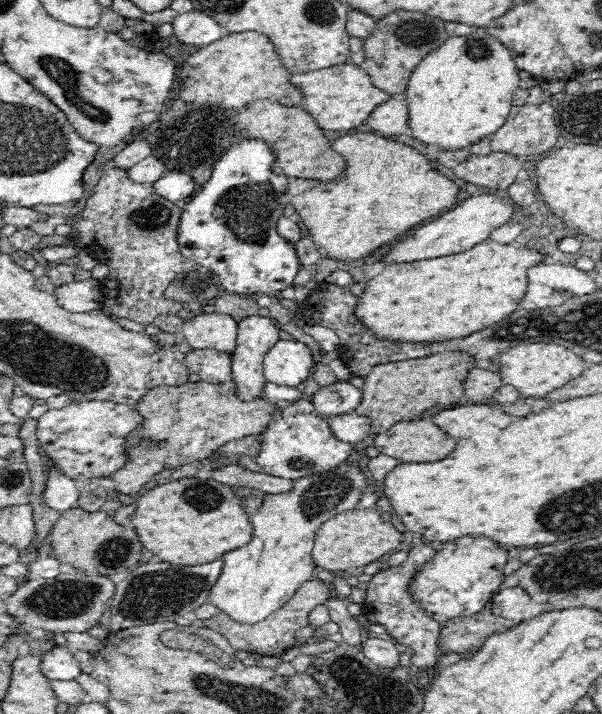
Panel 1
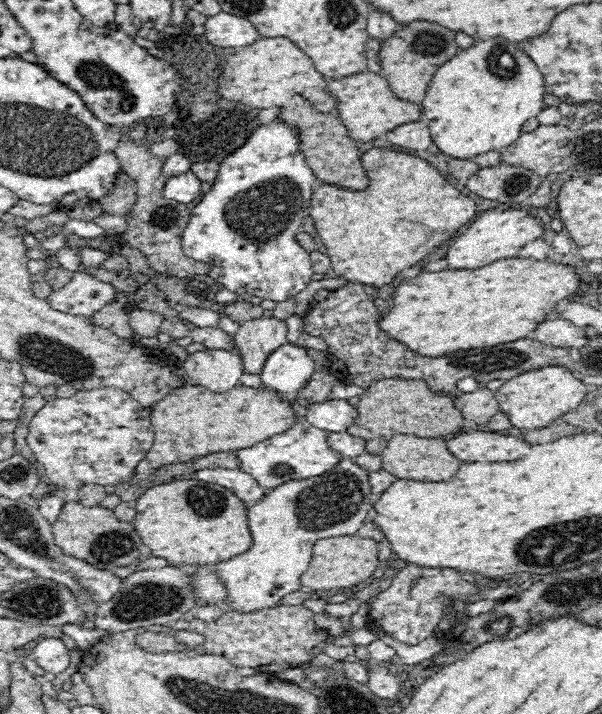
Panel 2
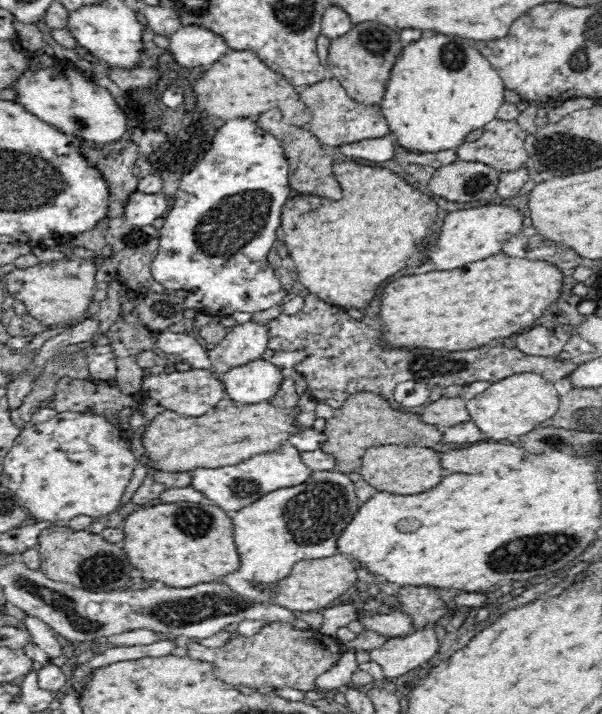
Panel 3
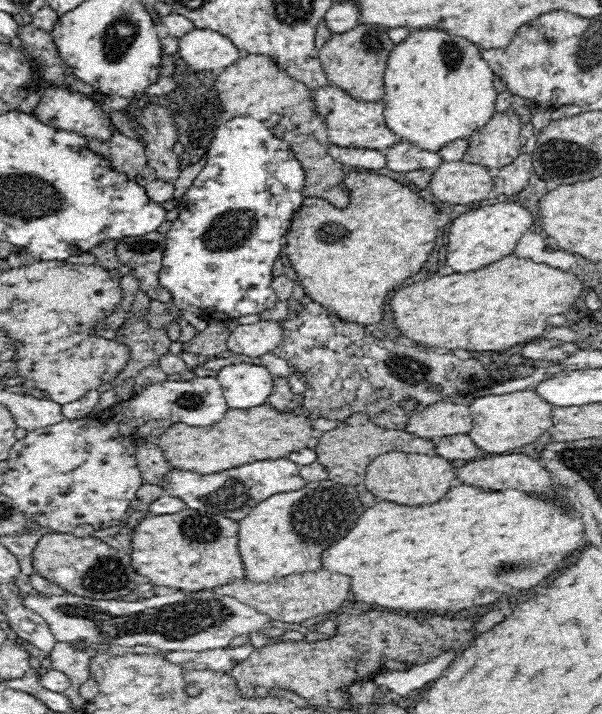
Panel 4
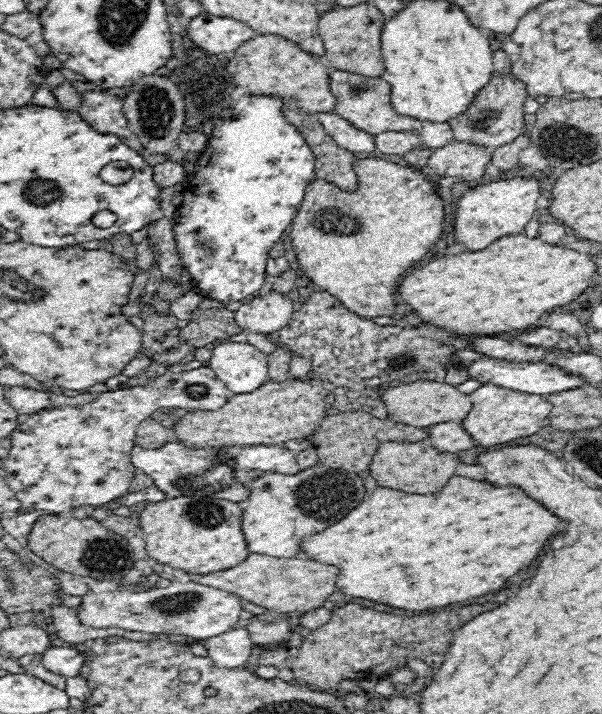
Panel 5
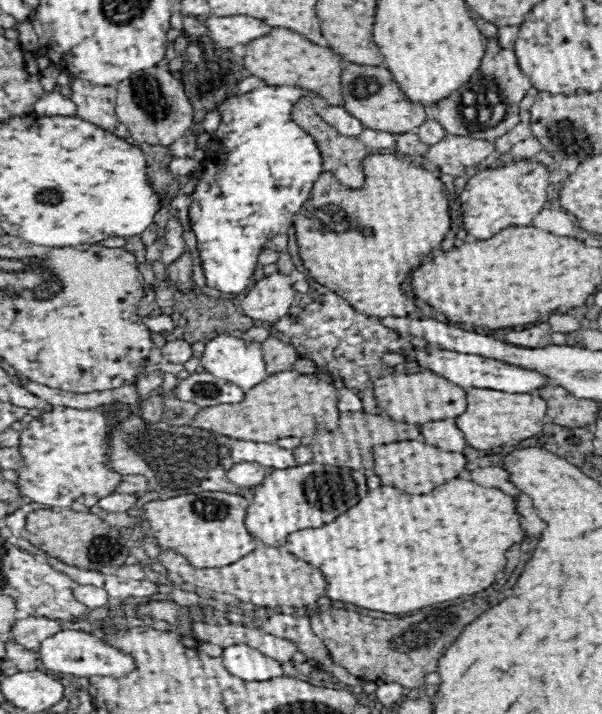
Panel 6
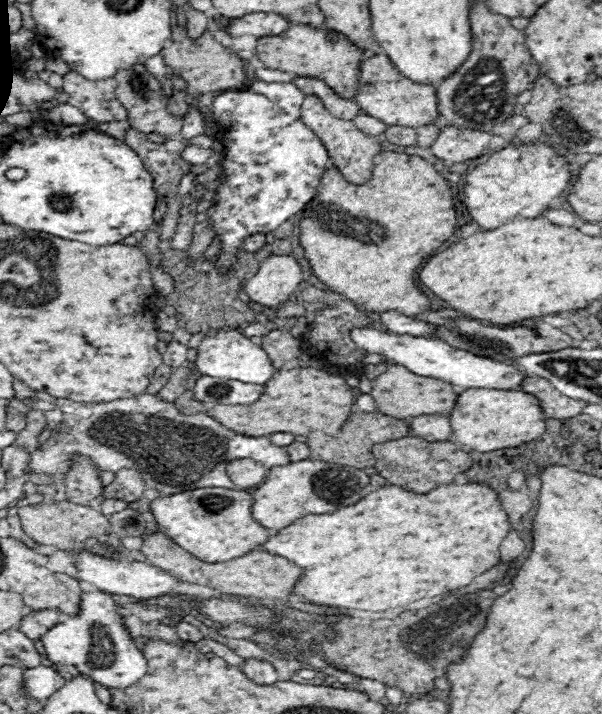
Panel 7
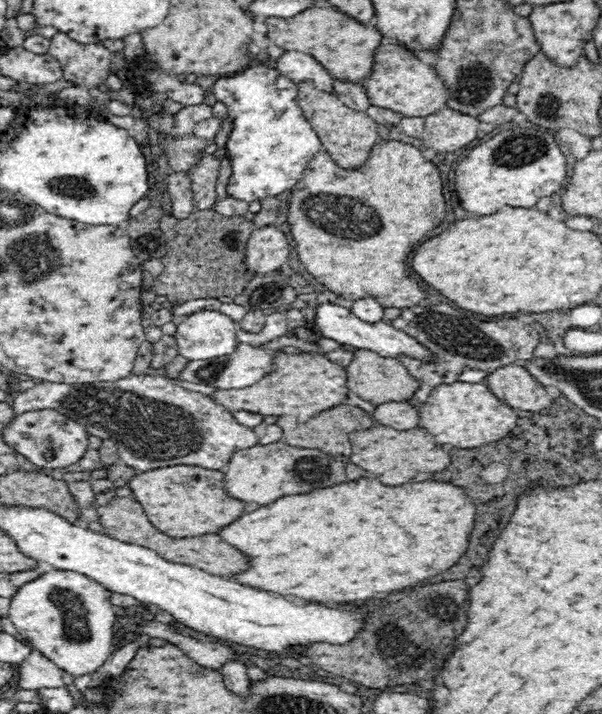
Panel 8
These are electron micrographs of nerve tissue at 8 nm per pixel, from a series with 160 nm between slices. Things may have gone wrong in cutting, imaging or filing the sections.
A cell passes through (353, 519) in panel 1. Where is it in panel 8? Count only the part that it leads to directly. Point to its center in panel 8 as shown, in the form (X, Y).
(124, 520)

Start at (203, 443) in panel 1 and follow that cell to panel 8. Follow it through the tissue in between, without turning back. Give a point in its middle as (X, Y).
(298, 385)

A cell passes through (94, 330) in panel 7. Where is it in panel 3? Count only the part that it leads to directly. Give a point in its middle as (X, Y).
(57, 293)

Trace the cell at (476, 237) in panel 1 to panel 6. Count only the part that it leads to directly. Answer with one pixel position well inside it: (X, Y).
(509, 196)

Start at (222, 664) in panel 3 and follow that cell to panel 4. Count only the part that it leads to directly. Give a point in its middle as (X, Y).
(315, 670)

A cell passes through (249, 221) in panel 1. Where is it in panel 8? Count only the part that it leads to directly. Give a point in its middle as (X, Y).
(270, 142)

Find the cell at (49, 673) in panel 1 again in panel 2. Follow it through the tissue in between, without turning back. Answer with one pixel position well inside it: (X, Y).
(52, 655)

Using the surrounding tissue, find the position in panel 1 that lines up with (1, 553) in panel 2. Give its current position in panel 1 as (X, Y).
(7, 556)

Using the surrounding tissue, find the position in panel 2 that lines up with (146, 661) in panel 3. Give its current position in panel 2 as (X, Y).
(156, 633)

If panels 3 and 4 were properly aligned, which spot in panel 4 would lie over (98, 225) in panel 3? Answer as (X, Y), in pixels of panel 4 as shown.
(98, 237)

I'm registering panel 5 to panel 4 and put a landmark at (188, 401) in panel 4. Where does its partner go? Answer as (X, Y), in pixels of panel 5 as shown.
(188, 389)

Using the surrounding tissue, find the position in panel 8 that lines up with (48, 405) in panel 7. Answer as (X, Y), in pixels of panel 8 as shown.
(24, 379)

